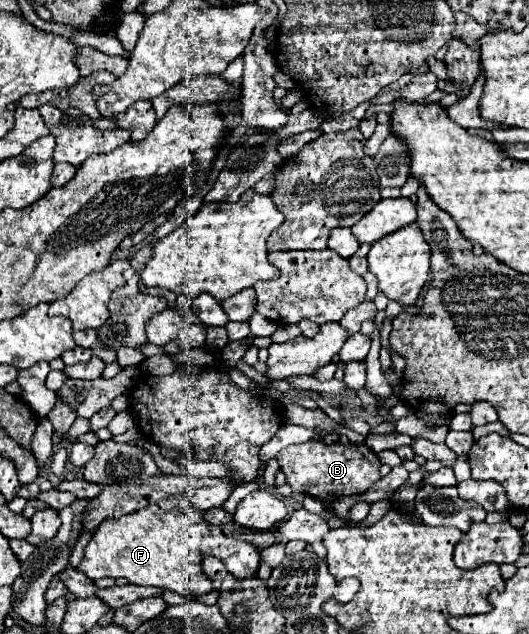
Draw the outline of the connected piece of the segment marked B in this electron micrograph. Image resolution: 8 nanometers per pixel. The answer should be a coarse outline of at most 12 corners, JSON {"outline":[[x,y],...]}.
{"outline":[[365,444],[287,446],[295,492],[333,502],[369,490],[379,458]]}

